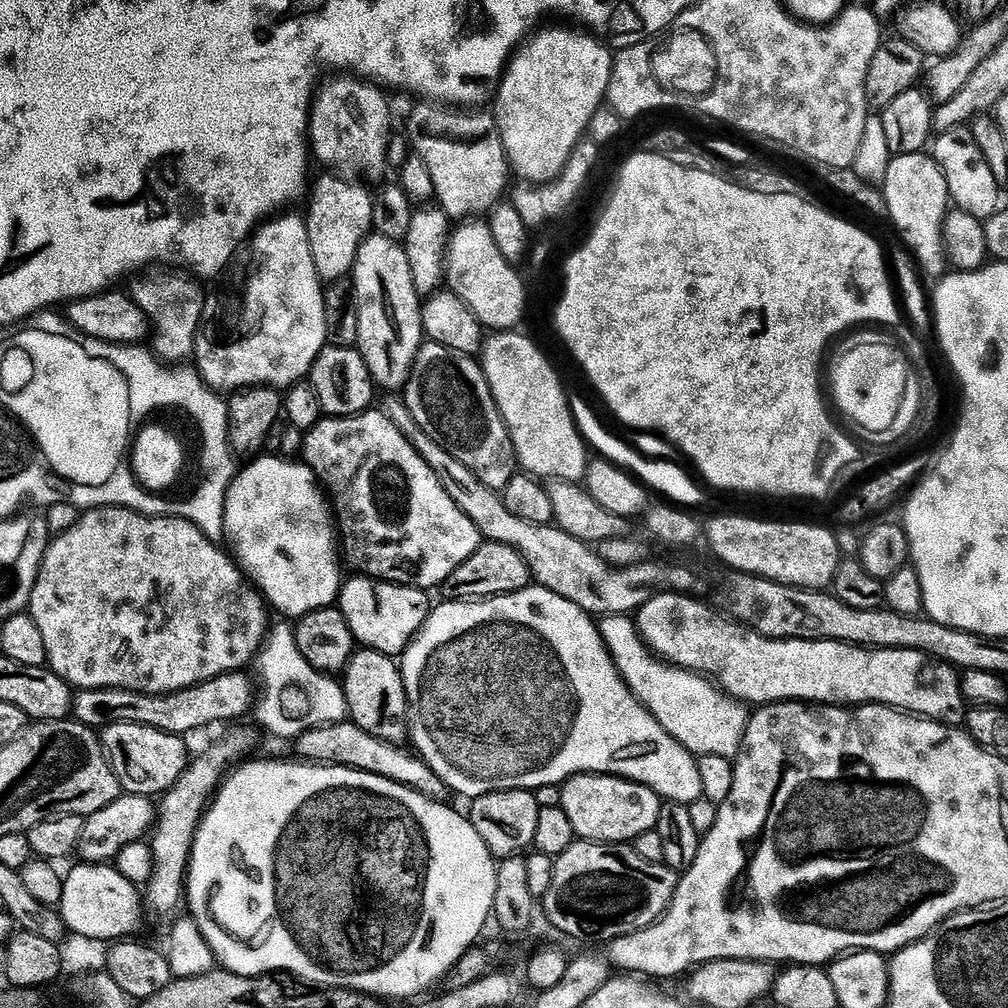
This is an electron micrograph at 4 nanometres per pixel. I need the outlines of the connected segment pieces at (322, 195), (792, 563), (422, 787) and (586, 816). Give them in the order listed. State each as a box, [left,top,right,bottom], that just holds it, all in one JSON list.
[[306,176,373,282],[706,514,842,590],[295,722,448,801],[559,774,662,844]]

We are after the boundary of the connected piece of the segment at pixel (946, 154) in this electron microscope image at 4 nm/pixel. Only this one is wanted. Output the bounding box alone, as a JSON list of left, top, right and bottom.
[930,126,1001,222]

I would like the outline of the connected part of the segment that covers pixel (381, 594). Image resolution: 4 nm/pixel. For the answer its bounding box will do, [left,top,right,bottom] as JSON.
[338,574,429,658]

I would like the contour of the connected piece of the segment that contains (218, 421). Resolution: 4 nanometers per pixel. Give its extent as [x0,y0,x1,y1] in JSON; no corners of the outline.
[54,346,238,541]

